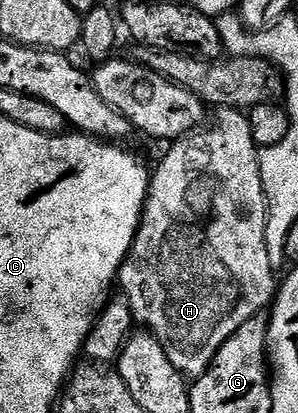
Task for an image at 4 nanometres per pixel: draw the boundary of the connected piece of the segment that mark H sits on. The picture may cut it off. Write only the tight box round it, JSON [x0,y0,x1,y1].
[117,107,277,377]

